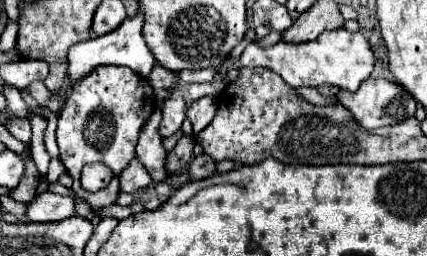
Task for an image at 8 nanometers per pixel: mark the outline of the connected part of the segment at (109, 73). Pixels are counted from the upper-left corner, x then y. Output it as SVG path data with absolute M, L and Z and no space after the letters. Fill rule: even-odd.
M123 66L95 68L95 72L89 72L83 80L79 80L79 84L75 84L75 88L71 88L57 120L55 138L61 152L59 158L73 178L71 188L77 196L87 200L95 208L111 206L115 202L119 194L119 174L135 158L139 132L153 108L155 92L149 82L143 76L137 76L131 68ZM91 162L101 162L113 172L111 182L97 192L87 192L79 182L81 168Z

